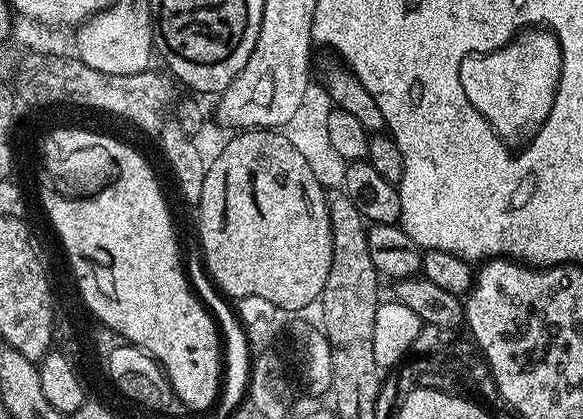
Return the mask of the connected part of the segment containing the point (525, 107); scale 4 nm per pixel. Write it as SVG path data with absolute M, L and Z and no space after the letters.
M531 31L527 35L524 41L516 40L491 53L466 57L459 68L461 87L469 103L505 139L512 139L527 125L540 124L547 118L562 73L563 56L558 42L551 41L545 31Z

